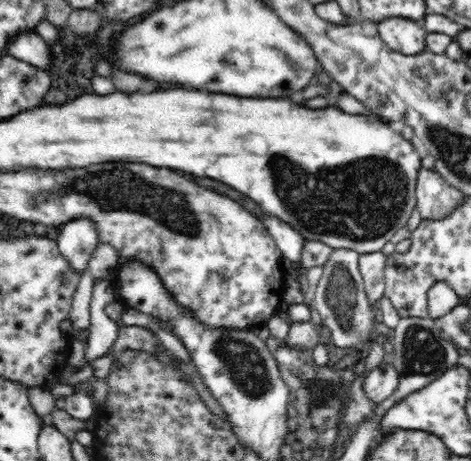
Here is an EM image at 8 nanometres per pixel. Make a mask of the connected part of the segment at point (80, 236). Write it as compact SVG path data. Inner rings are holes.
M71 220L63 224L58 238L61 256L75 272L83 272L89 264L89 258L97 246L98 234L90 220Z

